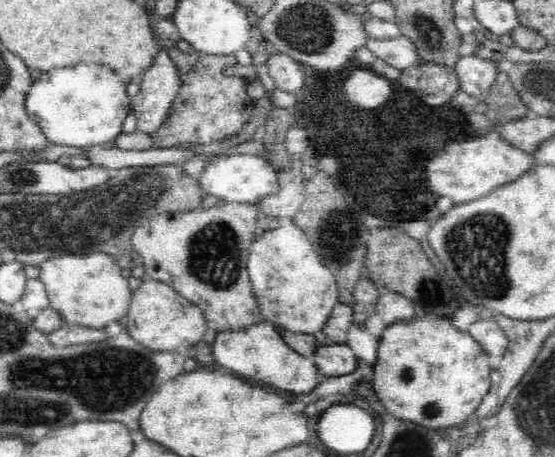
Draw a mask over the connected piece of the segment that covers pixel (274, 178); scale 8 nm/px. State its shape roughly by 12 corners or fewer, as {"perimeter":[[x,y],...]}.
{"perimeter":[[262,155],[212,160],[201,187],[219,200],[259,204],[280,190]]}

